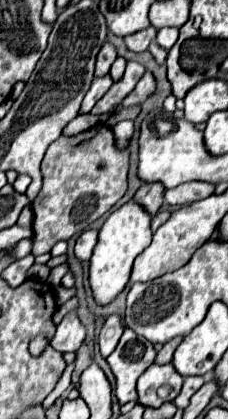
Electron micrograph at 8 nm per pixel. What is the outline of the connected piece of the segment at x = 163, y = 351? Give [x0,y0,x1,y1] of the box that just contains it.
[155,337,181,365]

